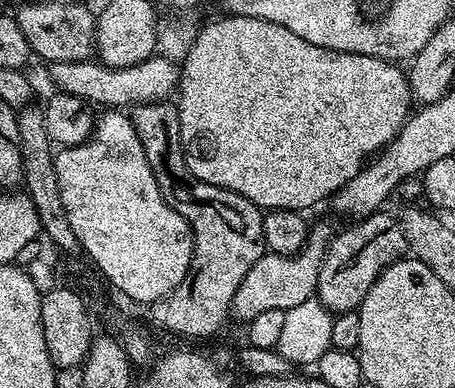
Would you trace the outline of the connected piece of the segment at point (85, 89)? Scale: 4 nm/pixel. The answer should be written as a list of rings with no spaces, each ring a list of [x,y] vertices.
[[[155,54],[131,67],[111,68],[97,60],[59,62],[60,66],[73,66],[73,88],[68,92],[101,108],[129,108],[137,104],[160,103],[174,95],[178,89],[180,67],[161,54]]]

